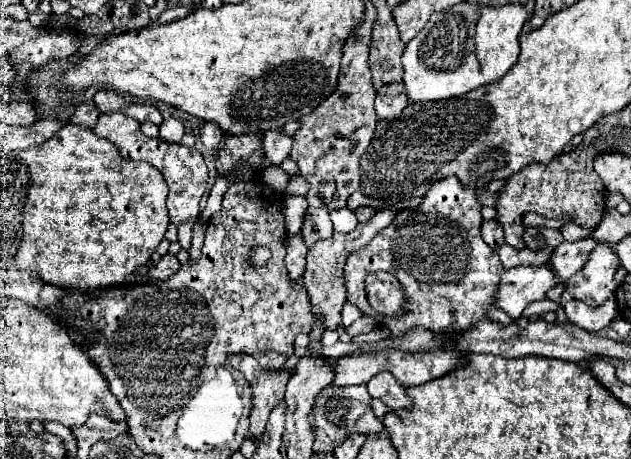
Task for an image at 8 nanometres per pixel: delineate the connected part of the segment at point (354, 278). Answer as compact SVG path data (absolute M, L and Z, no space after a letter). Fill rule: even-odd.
M444 177L438 185L432 185L430 191L422 197L422 203L414 209L404 209L396 213L392 223L384 227L366 247L354 251L346 259L344 267L344 285L346 299L356 305L364 315L376 319L380 327L388 327L392 337L404 337L414 327L430 329L438 335L452 335L466 331L470 325L476 325L480 319L486 319L486 313L494 307L494 293L498 291L498 281L502 277L502 261L496 249L490 249L480 237L482 225L482 203L478 201L478 189L466 189L466 185L458 185L458 177ZM376 271L392 273L406 291L408 297L408 313L404 317L382 317L378 315L370 303L366 301L366 275Z

